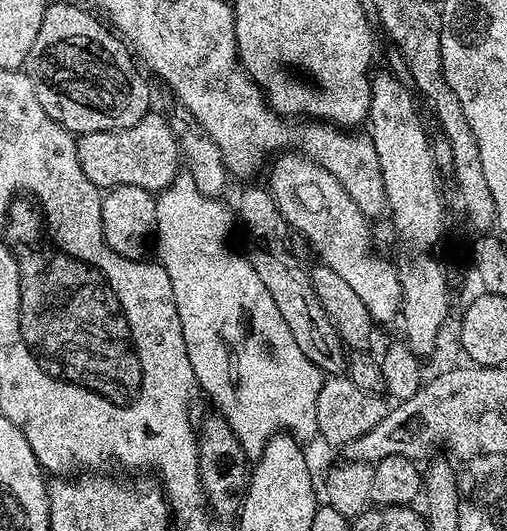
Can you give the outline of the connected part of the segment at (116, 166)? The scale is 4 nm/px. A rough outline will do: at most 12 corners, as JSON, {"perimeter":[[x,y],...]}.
{"perimeter":[[168,117],[79,134],[78,163],[101,191],[156,195],[182,169]]}

